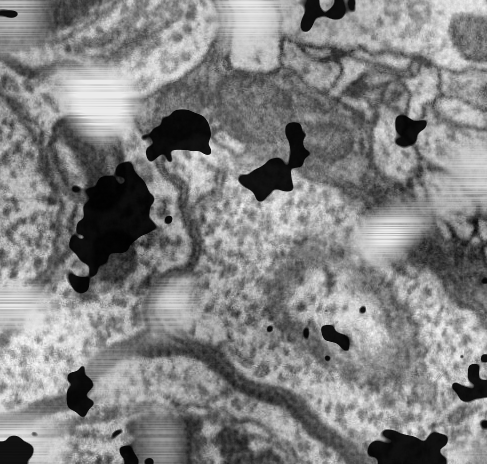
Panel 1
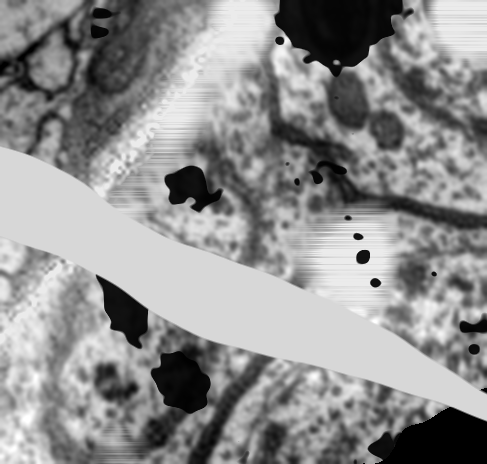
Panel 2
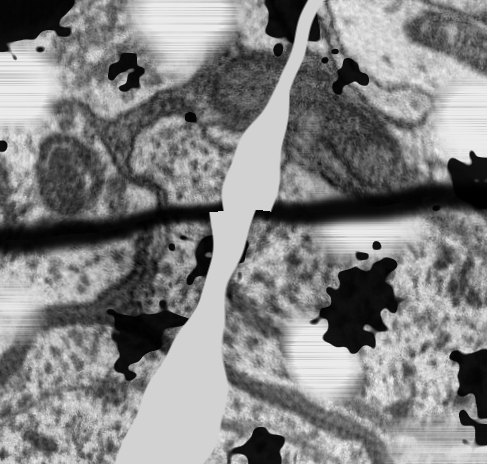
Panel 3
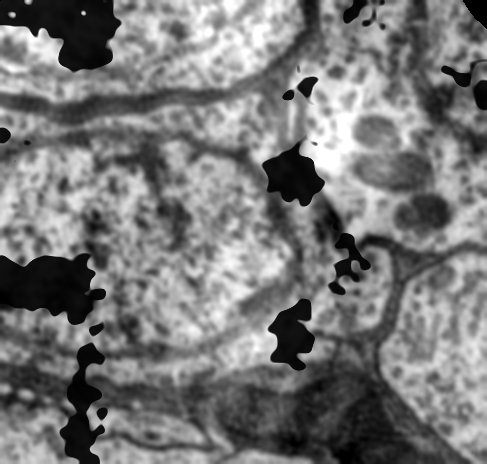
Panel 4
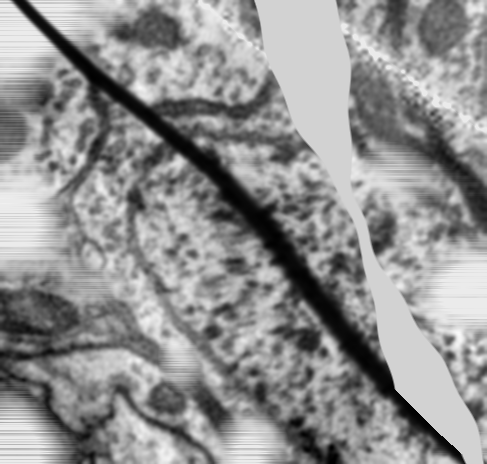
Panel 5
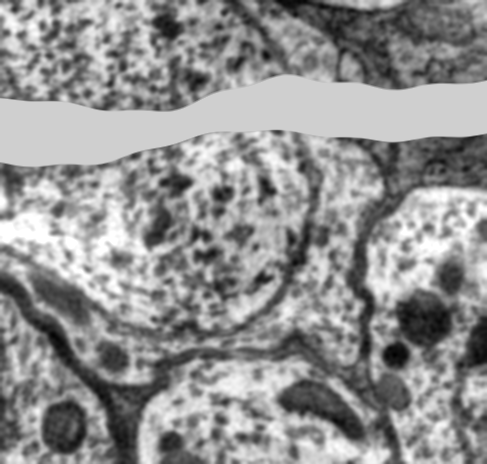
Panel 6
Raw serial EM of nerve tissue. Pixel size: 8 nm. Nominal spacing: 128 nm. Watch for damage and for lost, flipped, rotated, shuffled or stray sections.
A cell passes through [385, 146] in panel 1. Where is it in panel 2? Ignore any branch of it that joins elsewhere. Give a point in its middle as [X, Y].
[49, 68]

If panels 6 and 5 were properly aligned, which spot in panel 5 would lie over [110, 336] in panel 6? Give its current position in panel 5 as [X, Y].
[359, 103]

